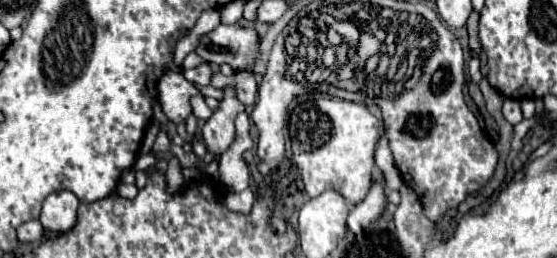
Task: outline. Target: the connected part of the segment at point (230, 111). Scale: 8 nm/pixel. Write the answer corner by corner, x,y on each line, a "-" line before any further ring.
223,87
223,99
203,125
203,141
211,153
223,153
235,141
235,117
245,111
233,87

